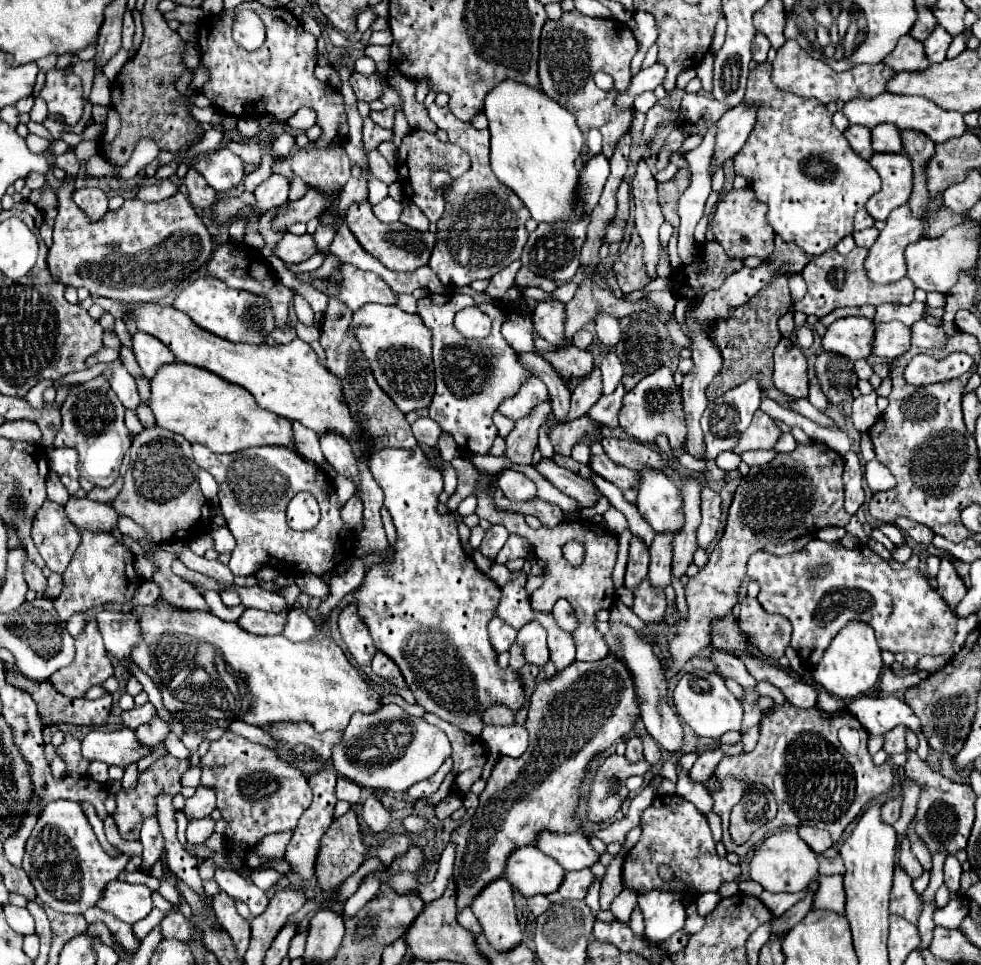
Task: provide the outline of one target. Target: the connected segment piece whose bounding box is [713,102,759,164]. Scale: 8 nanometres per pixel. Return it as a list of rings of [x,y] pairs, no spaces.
[[[741,102],[739,106],[727,110],[727,114],[717,122],[717,142],[715,142],[713,164],[723,164],[727,158],[735,156],[743,148],[749,132],[755,126],[757,110],[759,106]]]

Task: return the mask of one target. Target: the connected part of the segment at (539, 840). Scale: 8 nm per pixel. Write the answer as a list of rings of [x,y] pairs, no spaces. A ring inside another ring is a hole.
[[[541,830],[535,838],[535,846],[551,856],[563,870],[581,870],[589,868],[593,862],[599,860],[599,854],[591,848],[589,840],[581,832],[573,834],[559,834]]]

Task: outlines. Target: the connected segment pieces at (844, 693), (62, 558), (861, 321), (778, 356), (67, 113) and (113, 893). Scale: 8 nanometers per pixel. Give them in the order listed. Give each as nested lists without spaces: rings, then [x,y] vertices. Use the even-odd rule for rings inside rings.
[[[849,622],[831,640],[823,658],[819,660],[819,666],[815,666],[811,676],[833,696],[853,700],[875,688],[875,684],[879,682],[879,676],[881,676],[881,668],[883,668],[881,648],[877,646],[871,626],[867,626],[865,622]]]
[[[47,500],[35,516],[33,542],[49,570],[63,574],[81,542],[81,536],[79,530],[67,522],[65,508],[53,500]]]
[[[841,318],[831,324],[821,340],[825,352],[837,352],[849,360],[867,358],[871,354],[873,322],[867,318]]]
[[[783,338],[775,348],[775,368],[773,382],[777,390],[793,398],[807,398],[809,378],[807,378],[807,358],[801,348]]]
[[[53,68],[47,72],[45,88],[39,92],[49,106],[49,114],[61,114],[67,126],[75,126],[83,114],[81,78],[73,68]]]
[[[111,880],[105,886],[103,898],[99,898],[99,906],[103,912],[113,914],[123,922],[139,922],[153,910],[151,890],[145,884],[129,884],[121,880]]]

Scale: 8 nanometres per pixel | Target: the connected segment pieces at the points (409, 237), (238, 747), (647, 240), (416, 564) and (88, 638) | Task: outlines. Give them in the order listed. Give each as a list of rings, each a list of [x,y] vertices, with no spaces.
[[[363,202],[363,204],[351,204],[347,214],[345,214],[345,222],[349,226],[349,230],[355,234],[355,238],[359,240],[359,244],[369,252],[373,254],[383,266],[387,266],[389,270],[395,270],[395,272],[411,272],[415,268],[421,268],[427,264],[429,256],[431,256],[431,250],[435,246],[435,234],[423,234],[423,232],[417,232],[417,230],[411,230],[407,228],[405,224],[401,222],[395,222],[395,224],[385,224],[385,222],[379,222],[373,214],[373,208],[369,202]]]
[[[227,732],[219,740],[211,742],[209,752],[201,758],[201,766],[201,784],[215,788],[217,808],[227,820],[225,836],[229,848],[247,850],[253,848],[265,834],[293,830],[313,798],[307,778],[299,768],[283,762],[275,750],[247,742],[243,736],[233,732]]]
[[[639,160],[637,164],[637,172],[635,178],[631,182],[631,192],[633,192],[633,200],[635,200],[635,224],[637,224],[637,232],[643,240],[645,246],[645,268],[649,272],[651,278],[655,278],[655,266],[657,266],[657,256],[659,256],[659,226],[665,222],[659,202],[657,202],[657,192],[655,192],[655,178],[649,170],[649,166],[645,164],[645,160]]]
[[[373,446],[373,450],[367,452],[367,464],[375,482],[385,492],[385,508],[397,528],[397,544],[395,560],[375,564],[359,586],[355,594],[359,616],[365,620],[375,648],[385,652],[403,670],[405,682],[417,704],[459,726],[463,732],[479,736],[483,730],[483,710],[491,702],[503,702],[511,710],[517,710],[525,698],[519,674],[511,668],[501,670],[497,666],[497,654],[487,638],[487,624],[501,598],[501,588],[489,576],[479,572],[461,548],[455,516],[437,512],[443,478],[441,472],[429,464],[419,446],[411,450]]]
[[[89,620],[85,630],[75,638],[75,648],[77,648],[75,660],[67,668],[57,670],[49,680],[61,694],[65,694],[69,698],[83,698],[91,686],[103,684],[109,676],[113,676],[113,664],[107,656],[107,650],[103,646],[103,640],[101,640],[101,634],[99,634],[95,620]]]

